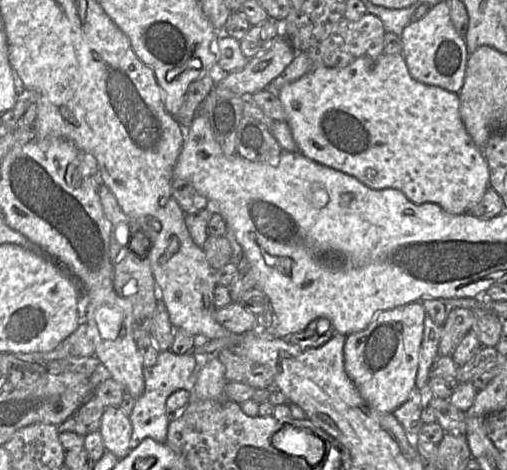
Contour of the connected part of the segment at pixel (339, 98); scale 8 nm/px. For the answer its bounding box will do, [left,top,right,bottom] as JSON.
[277,53,489,214]

